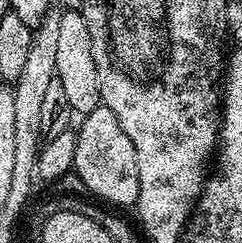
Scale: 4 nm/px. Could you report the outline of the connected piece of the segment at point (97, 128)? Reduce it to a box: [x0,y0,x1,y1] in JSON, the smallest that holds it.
[73,104,138,207]

